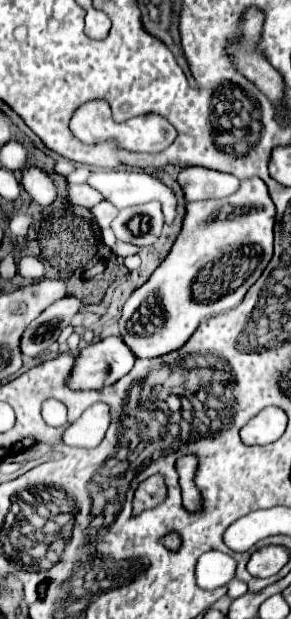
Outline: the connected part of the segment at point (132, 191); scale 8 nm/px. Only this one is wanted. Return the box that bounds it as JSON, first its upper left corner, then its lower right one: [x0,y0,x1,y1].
[86,169,176,223]

